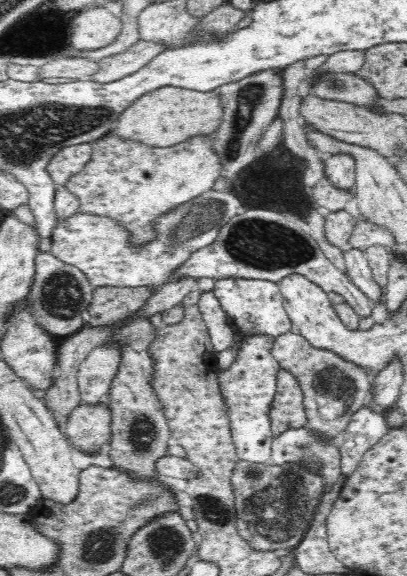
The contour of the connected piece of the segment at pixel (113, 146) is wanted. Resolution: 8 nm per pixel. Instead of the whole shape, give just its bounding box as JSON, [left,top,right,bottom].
[62,135,223,246]

